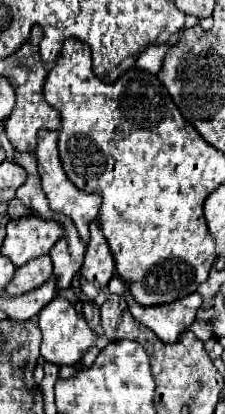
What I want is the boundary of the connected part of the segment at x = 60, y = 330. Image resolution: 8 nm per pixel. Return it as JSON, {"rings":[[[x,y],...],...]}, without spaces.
{"rings":[[[55,297],[51,299],[51,303],[47,303],[41,313],[39,313],[39,329],[43,333],[43,341],[41,341],[41,357],[53,365],[75,365],[79,363],[79,359],[83,357],[83,353],[89,347],[97,347],[100,350],[105,348],[110,340],[105,336],[97,336],[85,323],[85,319],[75,311],[75,307],[63,299],[63,297]]]}

